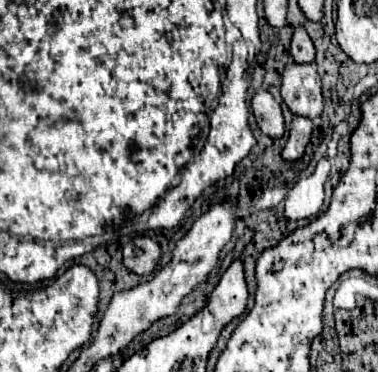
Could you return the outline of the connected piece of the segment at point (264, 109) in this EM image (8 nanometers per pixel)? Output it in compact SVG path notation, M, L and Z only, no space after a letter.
M259 89L259 91L253 95L251 107L253 107L253 113L255 113L257 125L261 127L261 131L263 131L265 135L269 135L271 139L283 137L283 133L285 133L283 113L281 113L279 103L273 99L273 95L271 95L269 91Z

